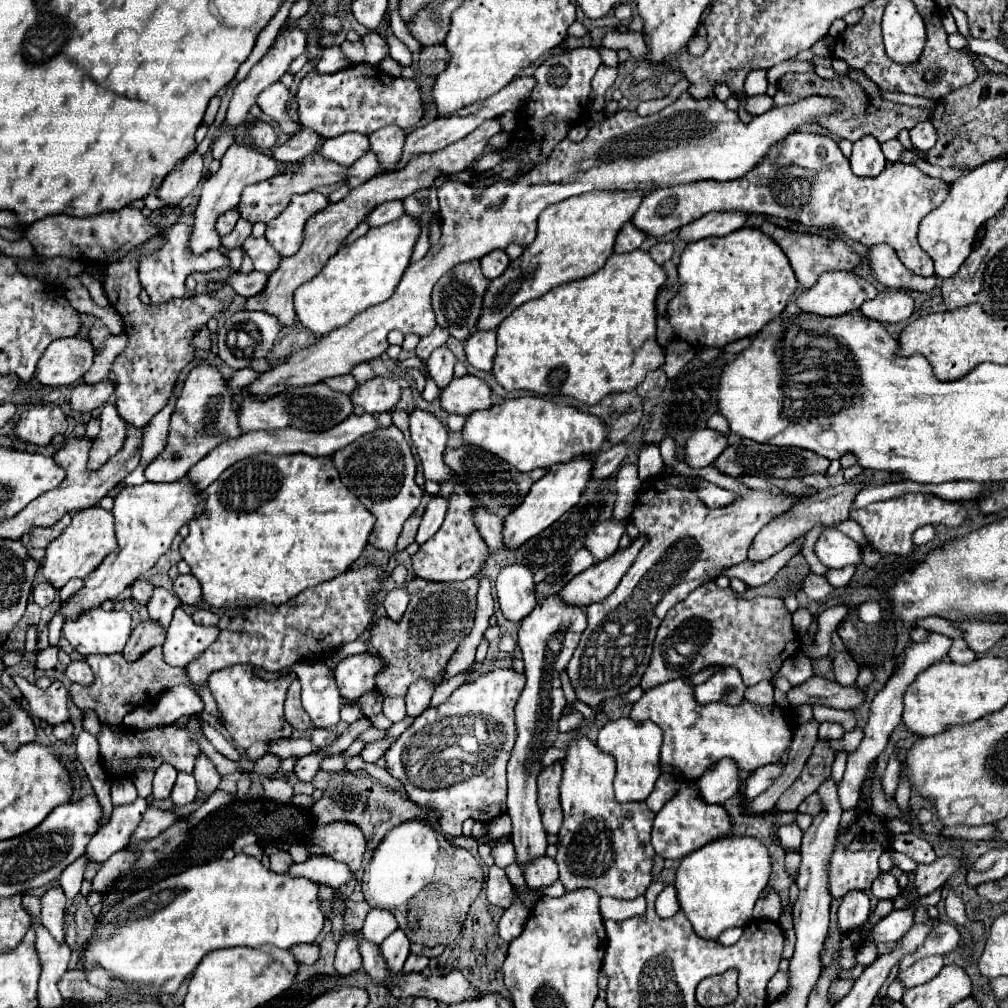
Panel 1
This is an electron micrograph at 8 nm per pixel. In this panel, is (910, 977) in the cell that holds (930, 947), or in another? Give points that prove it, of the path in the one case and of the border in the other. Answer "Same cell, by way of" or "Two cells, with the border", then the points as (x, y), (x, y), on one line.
Two cells, with the border (899, 971), (906, 970), (906, 968), (909, 968), (913, 963), (922, 958), (936, 955), (943, 956)

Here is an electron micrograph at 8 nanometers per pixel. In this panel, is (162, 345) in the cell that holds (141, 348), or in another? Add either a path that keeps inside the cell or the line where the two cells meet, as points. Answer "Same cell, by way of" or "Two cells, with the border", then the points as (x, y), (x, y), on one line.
Same cell, by way of (152, 349)

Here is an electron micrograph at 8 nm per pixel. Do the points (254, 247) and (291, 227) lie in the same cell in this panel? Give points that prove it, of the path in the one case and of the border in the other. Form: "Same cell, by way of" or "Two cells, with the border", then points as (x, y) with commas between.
Two cells, with the border (264, 237), (266, 240), (268, 240), (270, 246), (272, 246), (272, 248), (274, 248), (274, 250), (278, 252), (281, 258)

